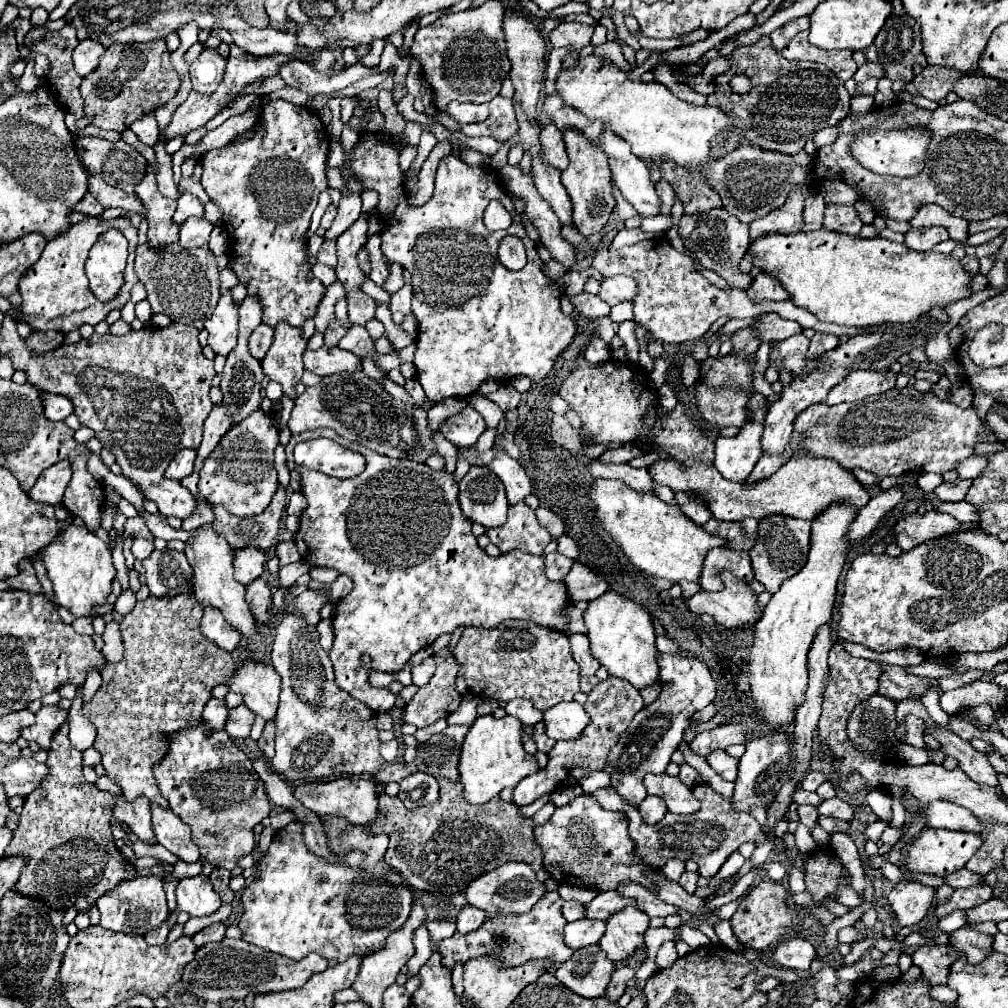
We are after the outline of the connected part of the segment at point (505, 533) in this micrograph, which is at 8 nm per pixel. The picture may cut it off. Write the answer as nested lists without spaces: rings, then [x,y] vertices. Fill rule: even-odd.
[[[524,502],[510,506],[508,522],[504,526],[490,528],[486,534],[490,542],[500,548],[502,554],[512,550],[524,550],[528,554],[540,556],[552,540],[550,532],[536,520],[534,510],[530,510]]]

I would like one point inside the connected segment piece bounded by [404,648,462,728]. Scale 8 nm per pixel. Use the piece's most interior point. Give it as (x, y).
(438, 698)

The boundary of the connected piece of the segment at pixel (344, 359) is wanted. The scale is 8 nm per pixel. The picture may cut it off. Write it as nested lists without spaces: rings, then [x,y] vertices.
[[[324,346],[316,352],[306,350],[304,366],[306,366],[306,370],[310,370],[318,376],[334,376],[334,374],[342,374],[342,372],[362,370],[360,358],[356,354],[340,350],[340,348],[324,348]]]

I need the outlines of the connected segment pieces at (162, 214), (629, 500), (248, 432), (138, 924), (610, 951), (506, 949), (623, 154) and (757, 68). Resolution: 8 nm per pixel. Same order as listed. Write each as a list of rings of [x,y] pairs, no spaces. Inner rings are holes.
[[[148,166],[146,176],[140,180],[140,184],[136,184],[134,192],[136,196],[140,196],[140,200],[148,208],[148,216],[146,216],[148,218],[148,242],[152,246],[164,246],[164,244],[178,242],[180,226],[174,224],[172,220],[172,214],[176,210],[176,200],[164,198],[156,190],[152,166]]]
[[[596,480],[590,494],[596,506],[596,516],[606,532],[610,532],[614,542],[636,568],[656,578],[668,578],[672,582],[700,582],[706,554],[712,548],[724,548],[728,544],[724,538],[712,536],[702,526],[694,524],[684,516],[678,504],[666,504],[652,492],[636,492],[620,480]]]
[[[256,410],[248,420],[230,428],[224,440],[216,446],[216,452],[206,460],[200,470],[198,490],[210,504],[224,506],[236,516],[256,516],[264,512],[278,490],[274,470],[274,448],[278,446],[278,430],[272,424],[272,416]]]
[[[138,876],[138,880],[126,880],[116,890],[104,894],[104,898],[96,902],[96,906],[100,910],[102,928],[134,936],[144,936],[150,930],[158,930],[170,914],[162,888],[162,878],[158,876]]]
[[[624,908],[616,912],[606,926],[600,940],[600,948],[608,960],[624,962],[644,946],[644,932],[648,930],[650,918],[638,908]]]
[[[548,892],[548,896],[544,896],[544,900],[540,900],[540,904],[536,904],[536,908],[524,916],[496,916],[486,920],[476,932],[456,932],[452,938],[438,942],[442,964],[446,968],[454,968],[456,964],[466,964],[472,958],[496,956],[500,960],[500,968],[514,968],[530,960],[550,960],[552,964],[546,970],[552,972],[572,956],[572,948],[564,944],[562,936],[562,928],[566,924],[562,916],[562,904],[564,900],[558,892]]]
[[[604,128],[600,136],[600,148],[608,154],[612,180],[624,194],[624,198],[636,208],[640,216],[658,216],[660,198],[656,194],[654,182],[650,180],[650,170],[644,160],[632,154],[628,142],[620,140],[614,132]]]
[[[768,36],[752,46],[736,48],[730,58],[730,68],[714,78],[716,88],[706,100],[708,106],[718,106],[730,114],[734,118],[734,126],[740,130],[740,138],[734,144],[717,144],[722,146],[723,156],[732,152],[741,141],[760,146],[762,150],[792,156],[802,150],[818,130],[836,126],[850,112],[850,94],[846,92],[844,82],[840,82],[838,76],[826,68],[826,64],[786,60],[770,46]],[[736,74],[750,78],[750,92],[732,92],[730,78]]]

